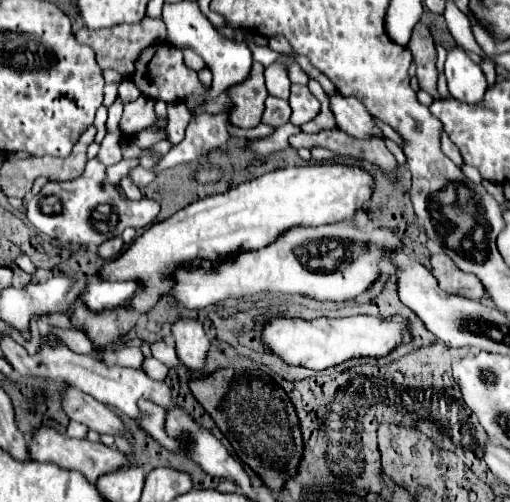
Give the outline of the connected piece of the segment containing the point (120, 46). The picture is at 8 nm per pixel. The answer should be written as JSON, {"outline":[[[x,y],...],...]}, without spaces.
{"outline":[[[146,16],[138,24],[120,24],[120,26],[112,26],[112,28],[104,28],[104,30],[82,28],[76,32],[76,40],[80,44],[92,46],[92,50],[96,52],[96,62],[100,64],[100,68],[114,68],[124,78],[128,78],[128,74],[132,74],[132,58],[136,58],[136,54],[144,46],[150,46],[150,42],[164,42],[164,34],[166,34],[164,22],[160,18]]]}

